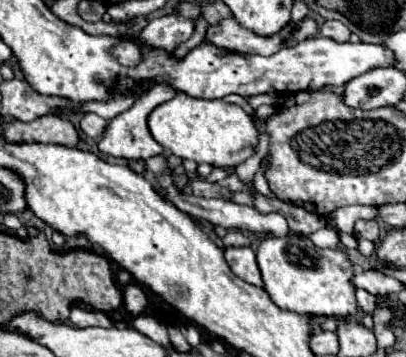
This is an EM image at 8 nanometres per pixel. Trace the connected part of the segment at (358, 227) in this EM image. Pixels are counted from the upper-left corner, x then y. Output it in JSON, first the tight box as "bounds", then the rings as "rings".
{"bounds":[355,219,379,245],"rings":[[[359,219],[359,221],[355,221],[355,231],[361,237],[373,241],[375,245],[379,243],[379,225],[377,225],[377,221],[363,221],[363,219]]]}

